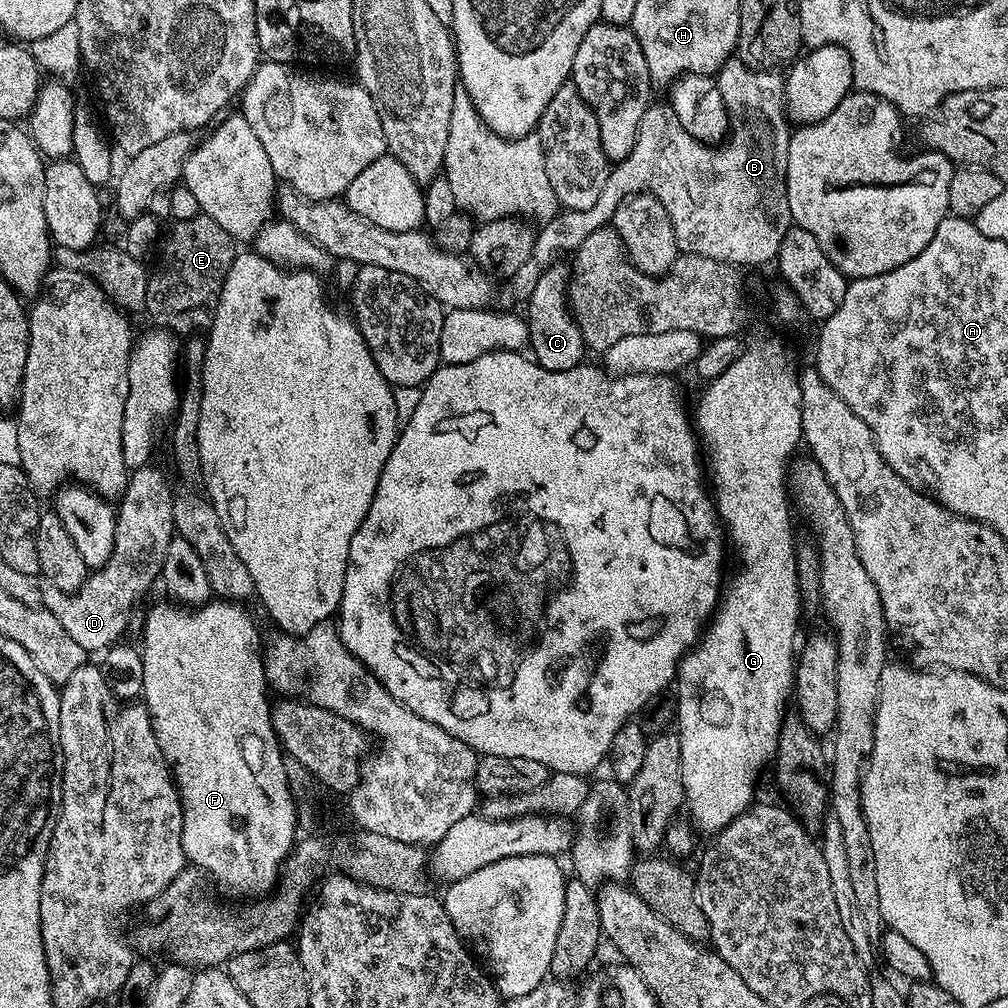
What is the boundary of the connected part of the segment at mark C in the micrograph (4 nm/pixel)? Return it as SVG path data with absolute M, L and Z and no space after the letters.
M557 262L547 268L538 278L538 286L534 286L534 294L526 301L526 319L528 321L528 342L531 359L551 372L561 372L577 368L585 363L586 345L582 330L576 325L568 303L568 281L570 268L567 263Z

